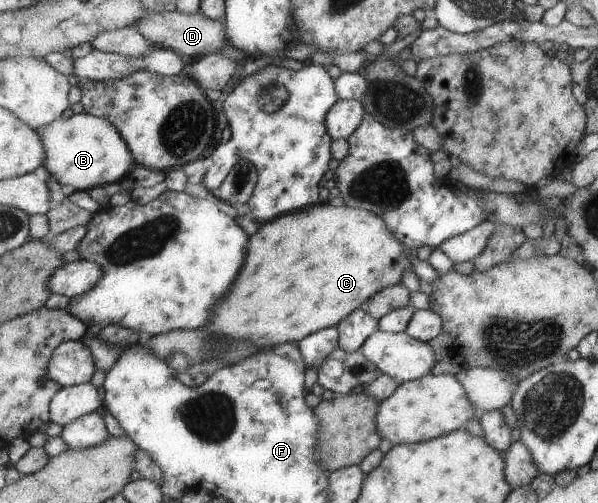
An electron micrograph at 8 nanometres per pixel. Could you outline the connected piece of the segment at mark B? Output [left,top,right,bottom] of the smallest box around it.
[37,112,138,190]

